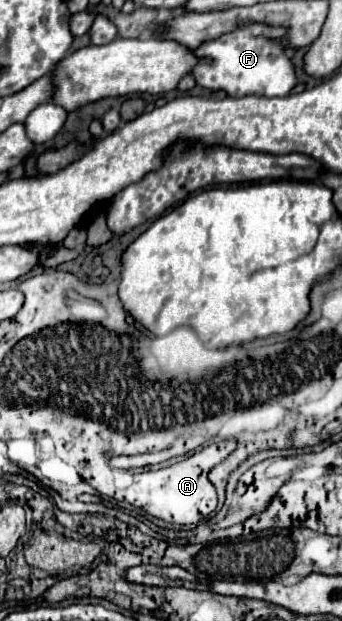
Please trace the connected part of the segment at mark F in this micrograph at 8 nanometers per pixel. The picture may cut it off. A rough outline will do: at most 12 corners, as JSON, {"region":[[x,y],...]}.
{"region":[[240,27],[196,49],[200,87],[284,97],[296,85],[286,31]]}

